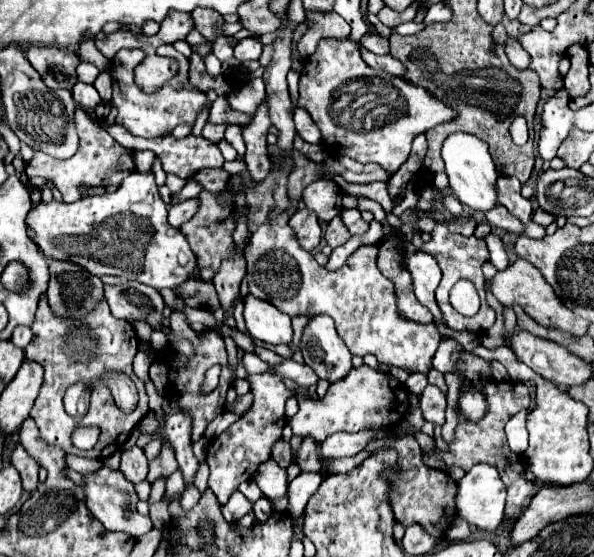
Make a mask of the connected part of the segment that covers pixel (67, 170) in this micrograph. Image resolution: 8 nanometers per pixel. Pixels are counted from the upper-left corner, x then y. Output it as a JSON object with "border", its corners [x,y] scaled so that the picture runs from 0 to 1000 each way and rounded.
{"border":[[[128,197],[125,219],[128,219],[128,237],[135,244],[135,262],[131,262],[131,273],[118,287],[91,287],[91,284],[81,284],[81,276],[61,269],[57,284],[51,287],[51,294],[44,302],[47,320],[67,316],[74,323],[84,323],[104,345],[108,363],[135,359],[138,355],[135,338],[141,338],[141,334],[145,338],[178,338],[185,330],[209,323],[222,305],[229,305],[222,273],[215,266],[202,262],[182,237],[175,237],[165,217],[155,217],[138,197]]]}

